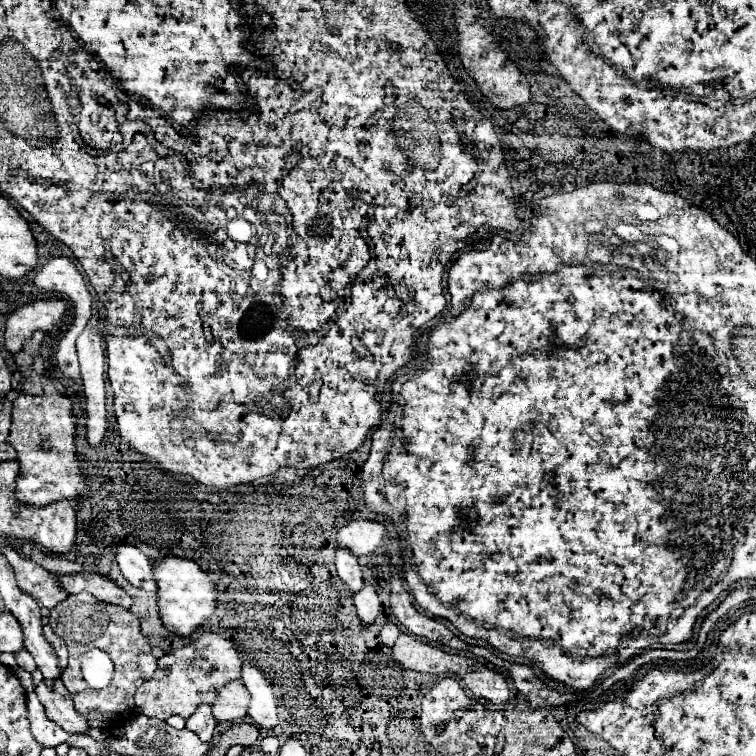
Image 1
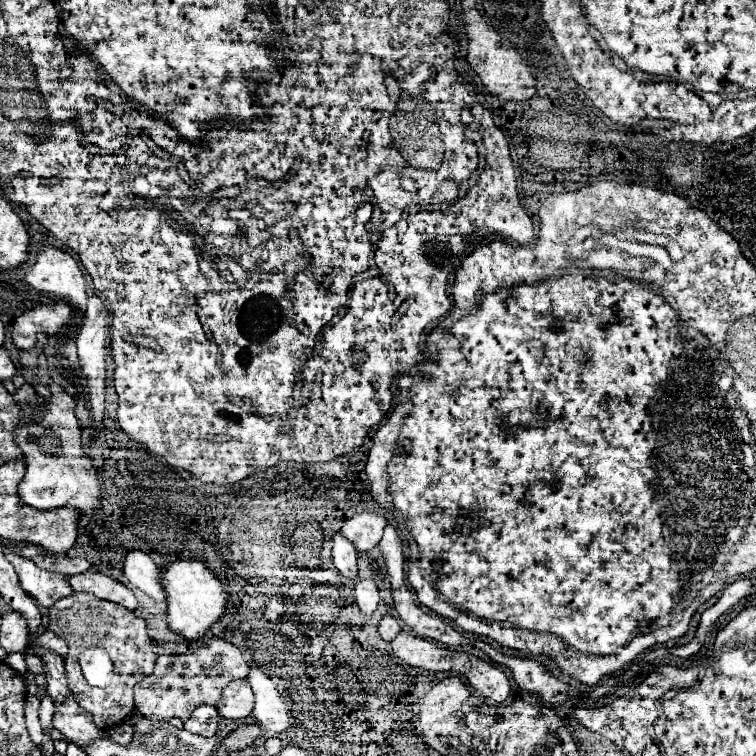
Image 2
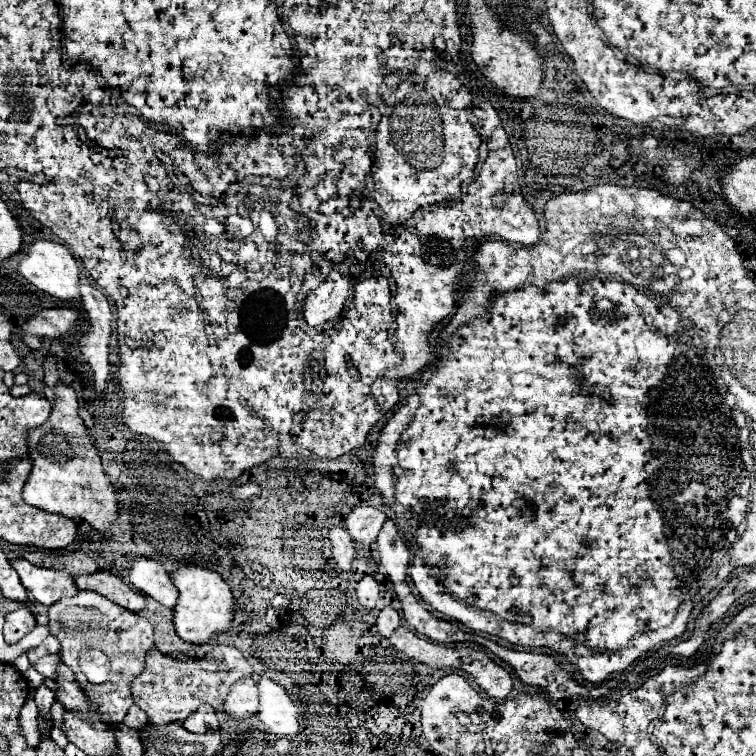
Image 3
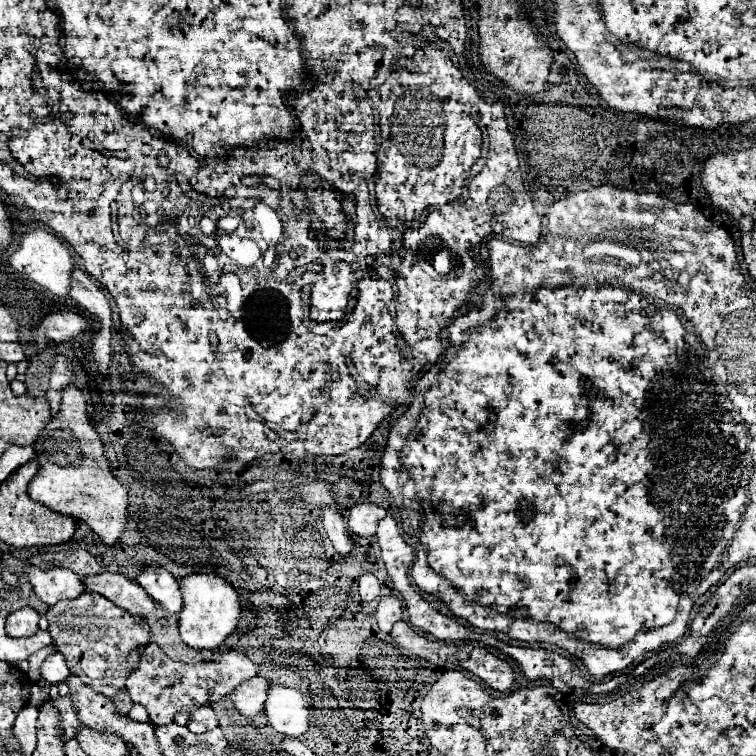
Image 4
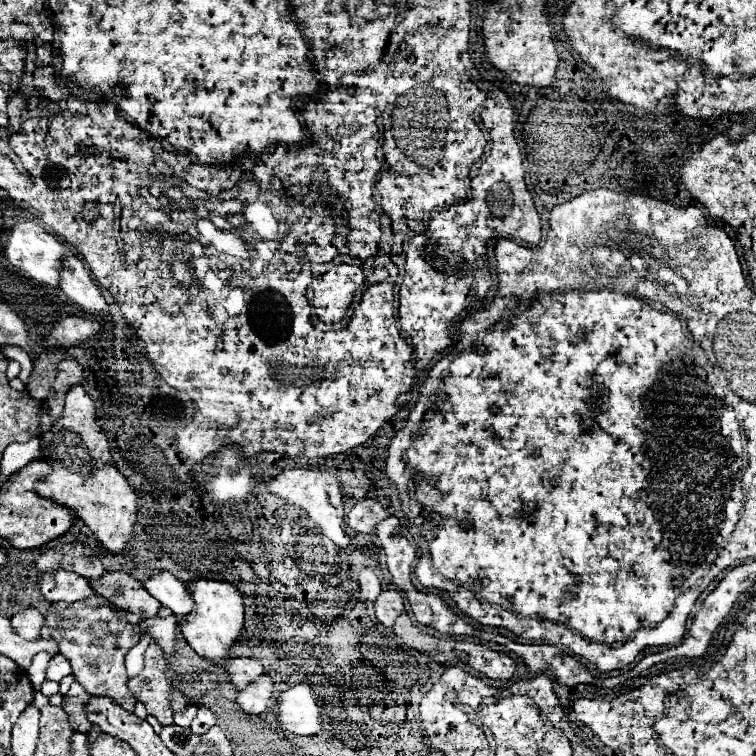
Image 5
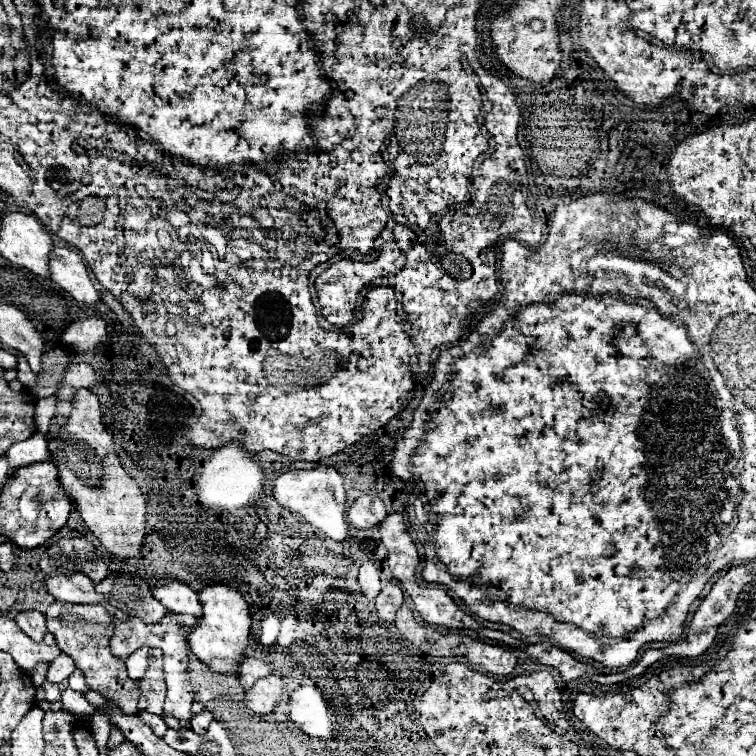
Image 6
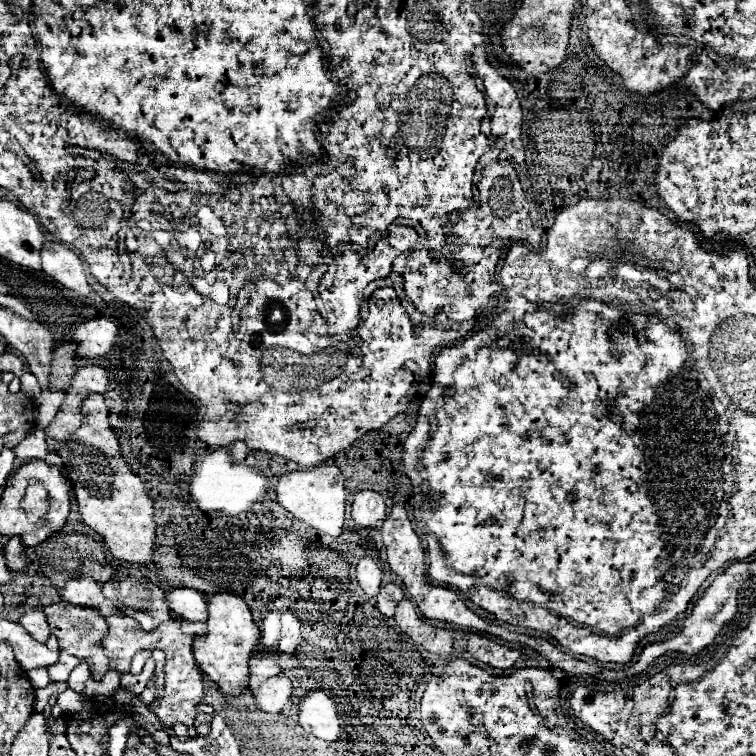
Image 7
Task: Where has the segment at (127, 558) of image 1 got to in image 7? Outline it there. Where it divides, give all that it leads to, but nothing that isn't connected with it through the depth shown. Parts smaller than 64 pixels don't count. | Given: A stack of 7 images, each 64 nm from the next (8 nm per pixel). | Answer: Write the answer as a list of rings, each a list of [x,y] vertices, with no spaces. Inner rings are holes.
[[[178,588],[166,594],[166,600],[178,616],[186,618],[188,622],[206,622],[208,620],[208,606],[204,596],[192,588]]]

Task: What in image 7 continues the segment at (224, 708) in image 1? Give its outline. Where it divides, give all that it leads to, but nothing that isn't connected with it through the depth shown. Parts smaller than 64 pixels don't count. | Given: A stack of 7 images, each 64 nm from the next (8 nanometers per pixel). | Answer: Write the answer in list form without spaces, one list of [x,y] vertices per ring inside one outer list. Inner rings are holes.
[[[284,674],[268,678],[254,692],[256,704],[266,712],[282,712],[282,710],[286,710],[290,706],[290,702],[292,702],[292,696],[294,696],[292,680],[288,676],[284,676]]]

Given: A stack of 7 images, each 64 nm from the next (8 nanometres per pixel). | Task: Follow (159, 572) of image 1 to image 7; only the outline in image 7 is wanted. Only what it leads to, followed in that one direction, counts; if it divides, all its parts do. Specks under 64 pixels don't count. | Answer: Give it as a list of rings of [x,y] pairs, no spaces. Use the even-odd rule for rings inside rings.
[[[216,594],[208,598],[208,622],[206,636],[194,640],[194,658],[208,680],[212,680],[222,694],[232,698],[248,690],[248,662],[260,642],[260,630],[256,628],[246,602],[234,594]]]

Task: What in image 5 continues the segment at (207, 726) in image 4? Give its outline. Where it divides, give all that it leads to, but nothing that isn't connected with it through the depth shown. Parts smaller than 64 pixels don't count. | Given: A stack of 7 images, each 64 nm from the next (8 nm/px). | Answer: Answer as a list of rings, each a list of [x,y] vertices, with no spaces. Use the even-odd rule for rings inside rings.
[[[200,708],[198,710],[198,714],[196,714],[196,718],[192,720],[192,732],[196,732],[196,734],[204,734],[210,726],[214,726],[216,724],[216,720],[214,720],[214,714],[208,710],[208,708]]]

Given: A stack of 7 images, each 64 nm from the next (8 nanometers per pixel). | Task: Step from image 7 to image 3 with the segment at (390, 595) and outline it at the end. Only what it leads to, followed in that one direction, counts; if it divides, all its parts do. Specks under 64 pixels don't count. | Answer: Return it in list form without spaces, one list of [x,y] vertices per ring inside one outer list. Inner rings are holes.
[[[384,606],[376,618],[376,626],[384,638],[390,638],[394,628],[400,626],[400,612],[394,606]]]

